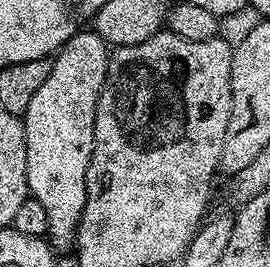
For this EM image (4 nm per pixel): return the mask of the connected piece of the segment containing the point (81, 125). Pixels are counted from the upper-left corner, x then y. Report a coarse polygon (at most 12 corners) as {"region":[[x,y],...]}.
{"region":[[75,34],[21,115],[27,189],[70,247],[111,59]]}

